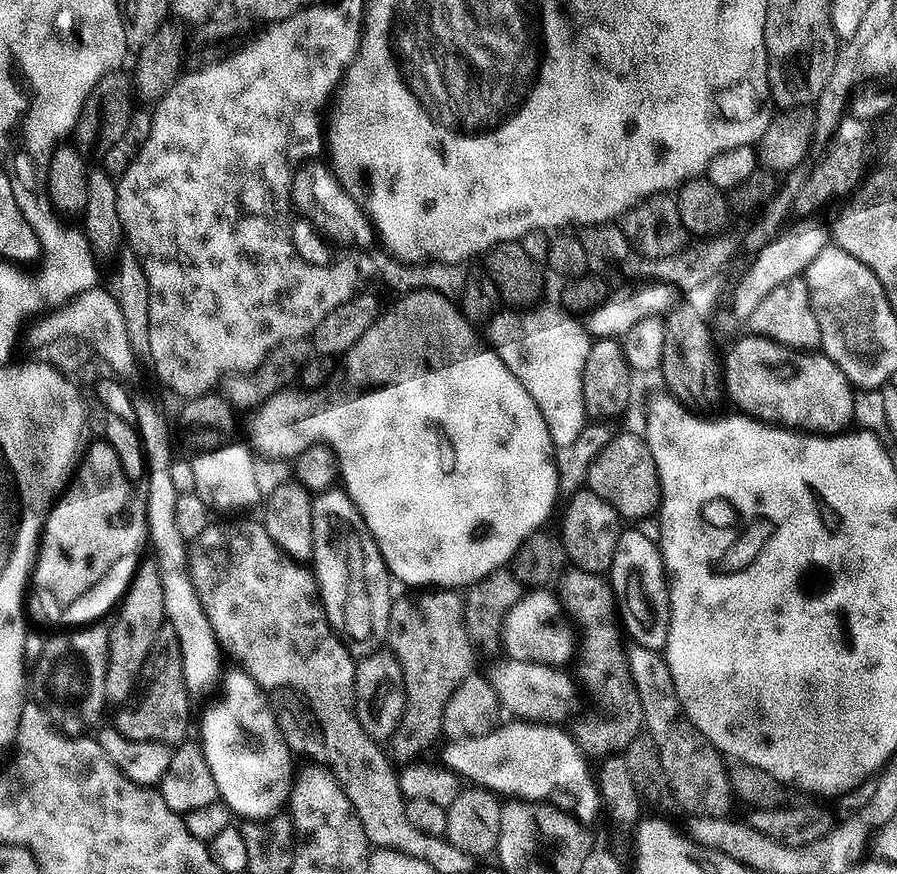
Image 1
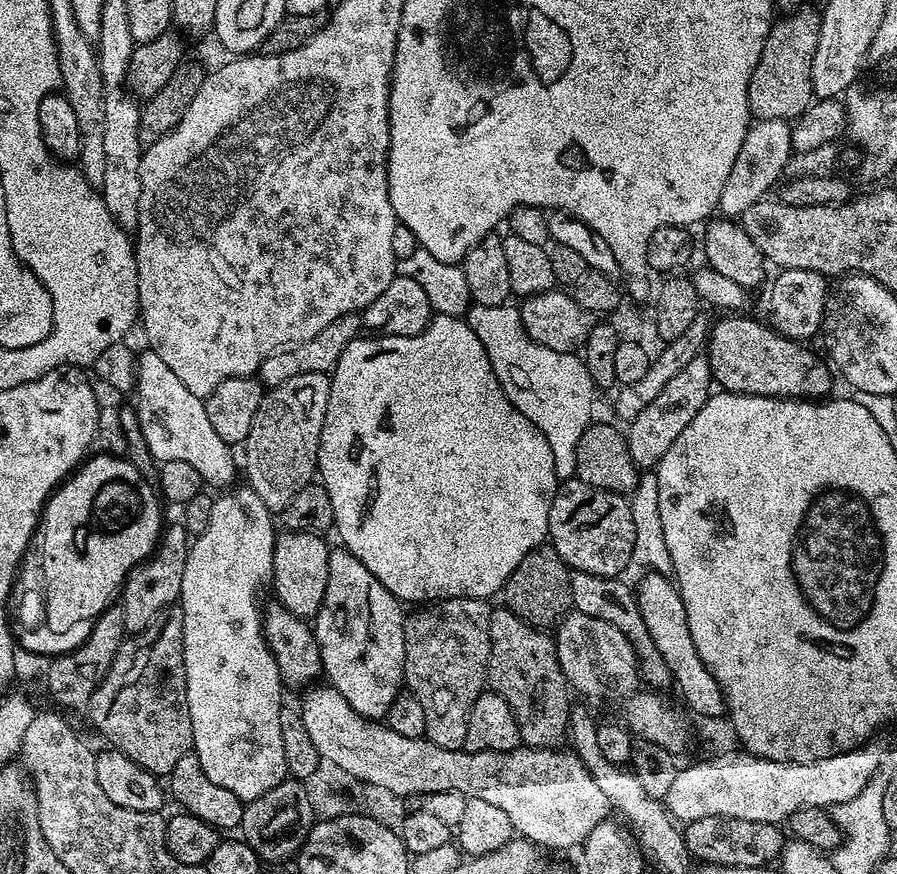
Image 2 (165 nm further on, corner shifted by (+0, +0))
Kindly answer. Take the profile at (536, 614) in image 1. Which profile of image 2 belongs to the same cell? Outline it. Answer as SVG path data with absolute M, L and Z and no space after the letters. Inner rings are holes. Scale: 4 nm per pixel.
M572 610L555 625L554 639L558 666L562 666L562 674L568 679L568 687L573 693L581 692L596 700L619 702L637 691L641 679L636 651L618 626Z

